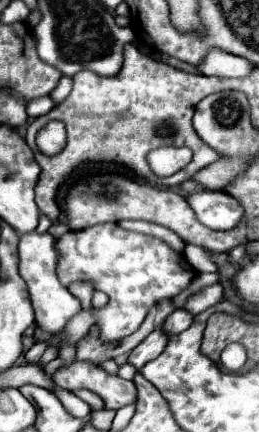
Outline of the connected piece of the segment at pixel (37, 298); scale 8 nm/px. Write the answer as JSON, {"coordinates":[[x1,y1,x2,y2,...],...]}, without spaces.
{"coordinates":[[32,231,32,233,26,233,20,237,20,247,18,247,18,251,20,251,20,275,26,281,28,291,30,291,35,325,50,333,61,331,67,321,82,309,80,301,56,277,58,253,54,249,54,243,56,243,56,239,50,233,38,235,36,231]]}

